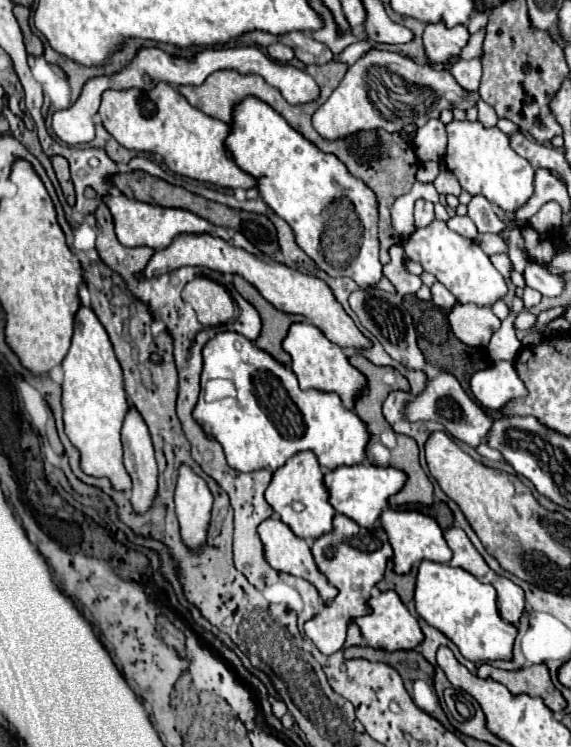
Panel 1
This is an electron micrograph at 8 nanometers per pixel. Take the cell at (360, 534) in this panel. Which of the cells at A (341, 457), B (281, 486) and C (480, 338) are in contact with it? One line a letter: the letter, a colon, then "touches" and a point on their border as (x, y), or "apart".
A: apart
B: touches (327, 532)
C: apart

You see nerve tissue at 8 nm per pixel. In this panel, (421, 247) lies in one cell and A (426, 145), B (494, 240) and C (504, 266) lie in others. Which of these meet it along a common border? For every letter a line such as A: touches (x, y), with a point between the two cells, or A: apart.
A: apart
B: touches (481, 247)
C: touches (495, 267)

